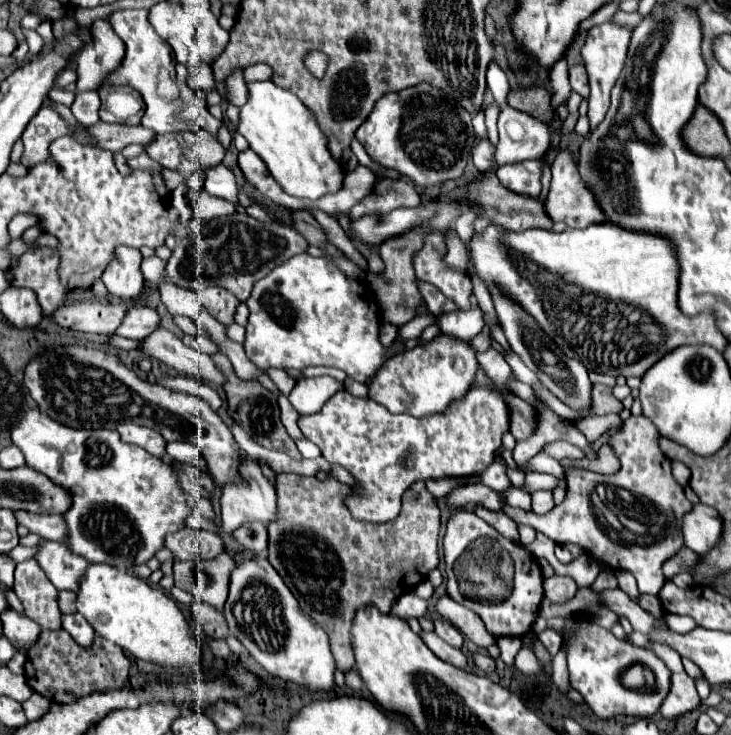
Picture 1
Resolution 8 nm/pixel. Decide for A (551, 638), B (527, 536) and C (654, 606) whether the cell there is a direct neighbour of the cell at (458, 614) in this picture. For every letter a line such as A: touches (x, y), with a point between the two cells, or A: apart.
A: apart
B: apart
C: apart

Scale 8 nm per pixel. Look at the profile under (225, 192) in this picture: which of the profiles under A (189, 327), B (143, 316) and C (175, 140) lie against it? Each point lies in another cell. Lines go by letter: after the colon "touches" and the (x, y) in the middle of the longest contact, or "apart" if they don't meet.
A: apart
B: apart
C: touches (215, 165)

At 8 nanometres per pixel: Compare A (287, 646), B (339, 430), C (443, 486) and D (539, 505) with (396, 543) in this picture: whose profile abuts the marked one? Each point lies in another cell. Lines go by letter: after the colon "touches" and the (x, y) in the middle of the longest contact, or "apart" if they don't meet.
A: touches (304, 611)
B: touches (372, 521)
C: touches (428, 490)
D: apart

